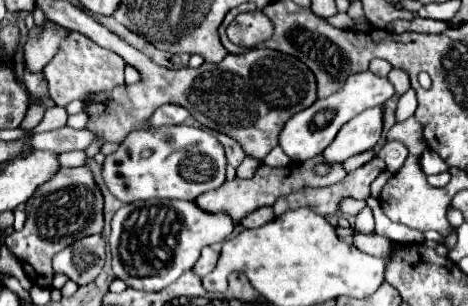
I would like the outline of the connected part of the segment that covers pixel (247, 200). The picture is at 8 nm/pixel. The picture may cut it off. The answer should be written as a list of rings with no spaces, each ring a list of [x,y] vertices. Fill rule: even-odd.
[[[315,156],[315,158],[305,160],[305,162],[301,162],[301,164],[291,162],[291,164],[285,166],[285,168],[269,168],[267,164],[261,164],[261,166],[255,170],[253,178],[245,180],[245,178],[237,178],[237,176],[235,176],[233,180],[225,180],[223,186],[219,186],[217,190],[205,192],[205,194],[199,196],[195,202],[199,204],[199,208],[209,210],[209,212],[219,212],[219,210],[221,210],[221,212],[227,212],[227,214],[237,222],[237,220],[241,220],[243,216],[247,216],[249,212],[253,212],[253,210],[257,210],[257,208],[261,208],[261,206],[271,206],[271,204],[273,204],[279,196],[283,196],[283,194],[297,192],[297,190],[303,188],[303,186],[331,186],[331,184],[343,180],[345,174],[347,174],[347,172],[345,172],[343,164],[335,164],[335,162],[331,164],[331,162],[327,162],[323,156]],[[317,164],[329,166],[329,172],[327,172],[325,176],[315,174],[315,166],[317,166]]]

